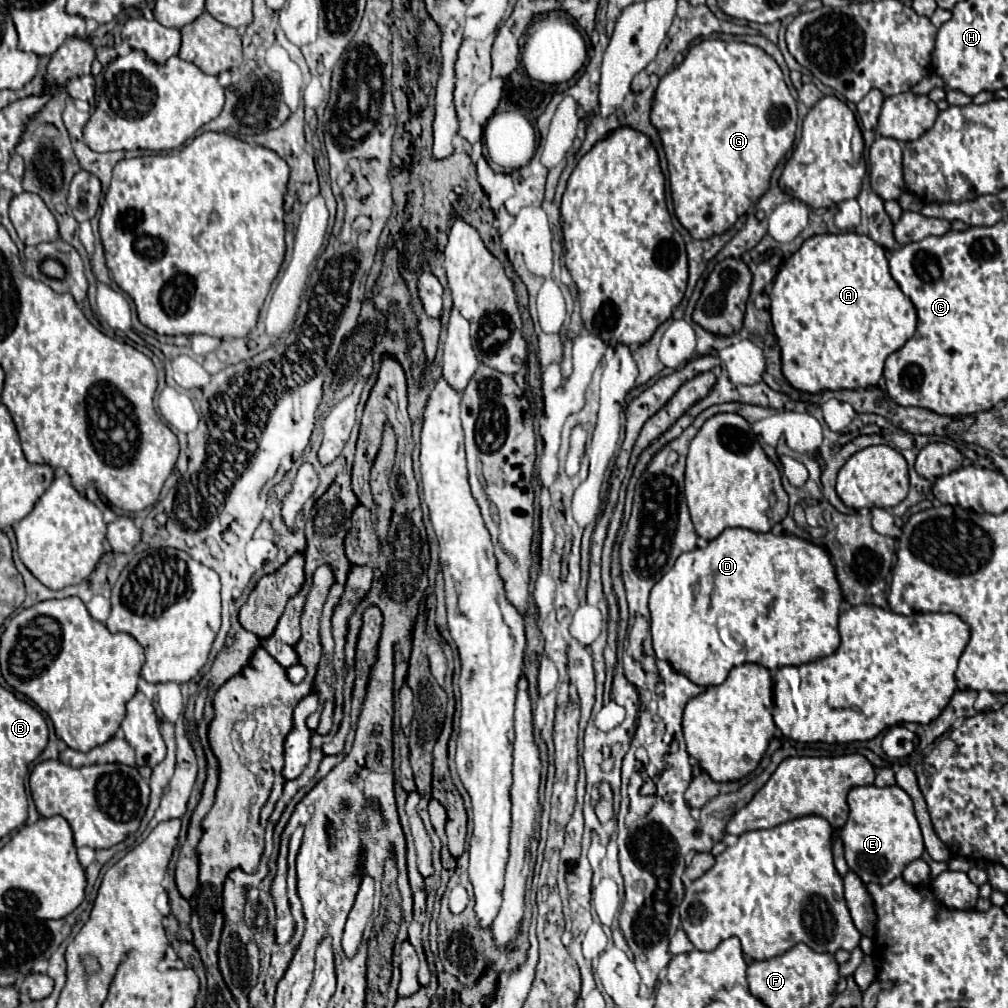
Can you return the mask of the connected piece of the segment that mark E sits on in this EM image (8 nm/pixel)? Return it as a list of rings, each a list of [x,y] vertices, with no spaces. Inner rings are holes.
[[[874,784],[870,786],[854,786],[848,792],[848,806],[850,806],[850,816],[844,828],[840,830],[840,840],[844,844],[844,858],[850,870],[860,876],[862,882],[876,882],[876,884],[888,884],[894,878],[902,874],[908,862],[916,860],[924,852],[924,842],[922,842],[922,832],[914,814],[912,798],[900,788],[900,786],[884,786],[878,788]]]

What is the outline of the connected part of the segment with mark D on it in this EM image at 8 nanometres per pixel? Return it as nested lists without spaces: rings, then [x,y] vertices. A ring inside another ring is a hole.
[[[726,528],[718,538],[710,540],[706,548],[696,548],[692,552],[684,552],[674,568],[662,576],[662,580],[656,582],[656,586],[650,592],[650,614],[652,614],[652,640],[654,640],[654,652],[656,658],[668,660],[674,668],[688,676],[694,684],[698,686],[716,686],[722,684],[728,678],[728,672],[734,666],[740,666],[744,662],[754,662],[760,664],[768,670],[776,670],[782,666],[798,666],[804,662],[812,662],[824,656],[830,656],[838,646],[840,646],[840,634],[838,634],[838,614],[840,614],[840,602],[843,601],[842,592],[840,592],[840,583],[834,572],[834,566],[826,554],[824,548],[810,544],[806,540],[800,540],[796,536],[774,536],[774,534],[758,534],[750,532],[746,528]]]

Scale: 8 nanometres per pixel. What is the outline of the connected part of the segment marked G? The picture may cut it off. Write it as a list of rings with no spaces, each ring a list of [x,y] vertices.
[[[718,38],[712,40],[702,40],[700,44],[692,46],[690,52],[686,54],[684,62],[676,68],[672,68],[662,82],[658,84],[658,90],[654,94],[654,102],[652,102],[652,114],[650,120],[654,124],[654,128],[660,134],[662,140],[662,148],[668,160],[668,174],[670,174],[670,190],[672,190],[672,202],[674,202],[674,212],[676,218],[680,220],[680,224],[698,240],[706,240],[718,234],[724,234],[726,230],[730,230],[736,220],[740,216],[746,214],[746,210],[750,208],[750,204],[754,204],[766,190],[768,190],[768,180],[772,176],[772,170],[776,168],[776,164],[786,156],[786,152],[792,148],[794,144],[794,136],[796,136],[796,100],[792,98],[782,70],[778,68],[778,64],[774,62],[774,58],[770,58],[762,48],[746,44],[746,42],[724,42]]]

